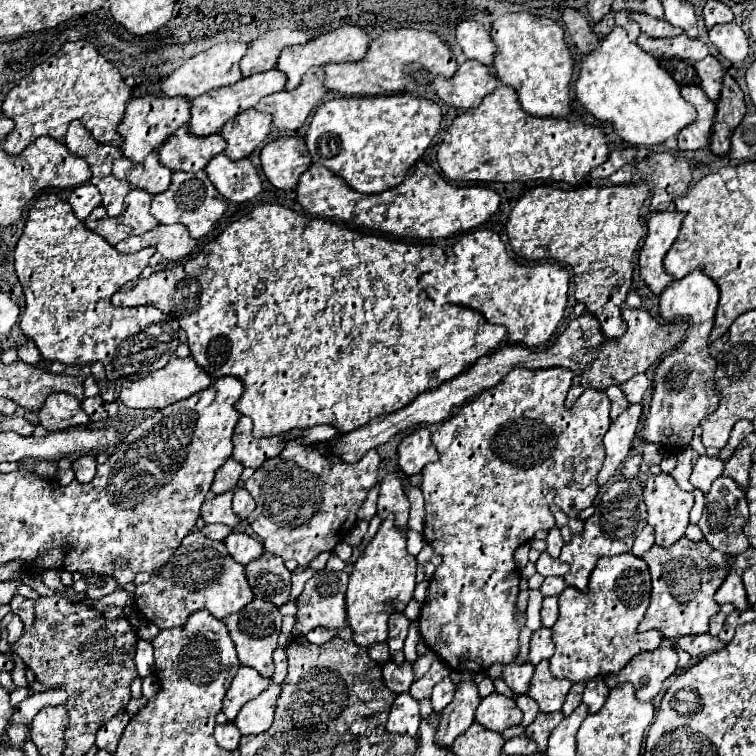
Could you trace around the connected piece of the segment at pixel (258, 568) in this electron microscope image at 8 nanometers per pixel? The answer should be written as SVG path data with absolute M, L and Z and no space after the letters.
M268 553L246 565L246 579L254 597L274 603L276 607L290 601L290 575L284 561Z

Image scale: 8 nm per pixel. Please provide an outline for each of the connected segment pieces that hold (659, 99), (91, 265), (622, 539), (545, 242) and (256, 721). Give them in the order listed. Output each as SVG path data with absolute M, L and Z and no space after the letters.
M614 27L594 51L582 57L574 83L578 101L598 119L614 125L630 145L658 145L696 119L696 109L680 95L678 83L640 45L628 41L622 27Z
M42 193L36 197L28 211L28 221L22 237L18 239L14 253L16 275L22 283L26 307L20 319L22 333L30 337L44 361L60 361L70 365L100 361L110 381L138 381L152 371L162 369L176 353L178 347L178 319L156 307L114 307L110 297L126 281L138 279L148 259L154 255L154 247L144 247L138 253L122 255L108 245L98 233L90 231L72 211L72 207L54 193Z
M638 477L614 481L602 495L594 515L584 521L584 531L580 535L574 535L572 541L562 547L560 561L570 565L570 571L564 575L566 585L586 591L588 577L596 561L604 555L628 553L632 549L634 539L644 529L644 525L646 525L646 505L642 501L642 483L638 481Z
M644 183L570 191L538 185L526 191L506 223L510 247L518 257L526 261L554 259L576 269L576 301L584 303L600 321L606 337L622 337L626 333L620 313L632 287L632 257L644 237L640 209L648 193Z
M270 683L268 689L264 689L256 699L248 701L238 717L234 719L234 725L240 729L242 735L258 735L268 731L274 719L274 705L280 693L280 685Z

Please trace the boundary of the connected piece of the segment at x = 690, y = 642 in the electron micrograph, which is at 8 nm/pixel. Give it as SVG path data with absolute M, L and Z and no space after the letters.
M702 633L702 635L686 635L686 637L680 637L674 643L674 649L682 649L682 651L690 653L690 657L702 659L702 657L714 653L714 651L724 649L724 643L720 643L718 637L712 637L708 633Z

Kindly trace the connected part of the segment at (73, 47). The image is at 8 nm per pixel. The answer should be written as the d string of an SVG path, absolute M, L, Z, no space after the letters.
M90 41L66 43L56 55L36 65L32 73L6 95L2 109L4 115L14 121L14 129L4 141L4 151L18 155L40 135L62 139L72 119L78 119L100 143L120 147L122 137L116 129L124 119L128 99L130 89L126 89L118 69L108 63Z

